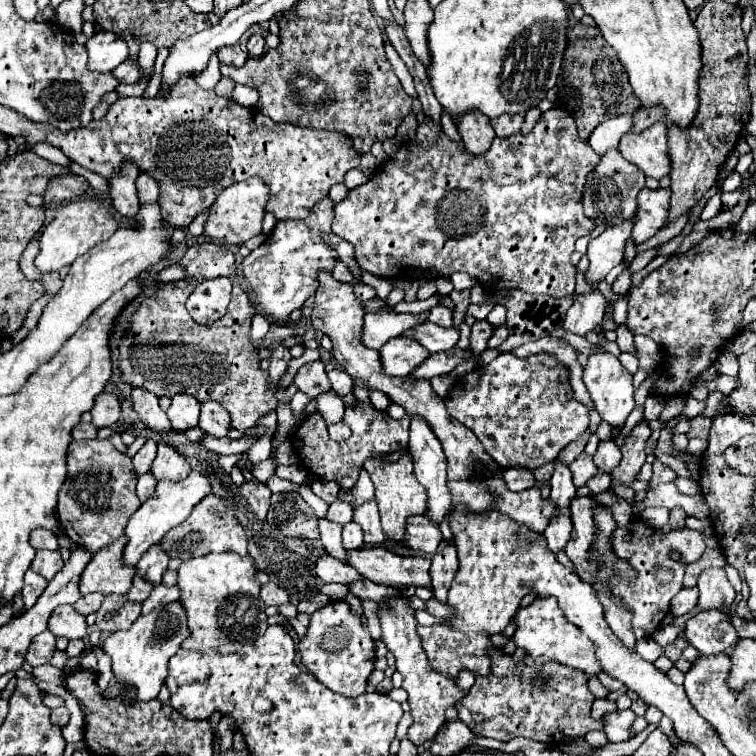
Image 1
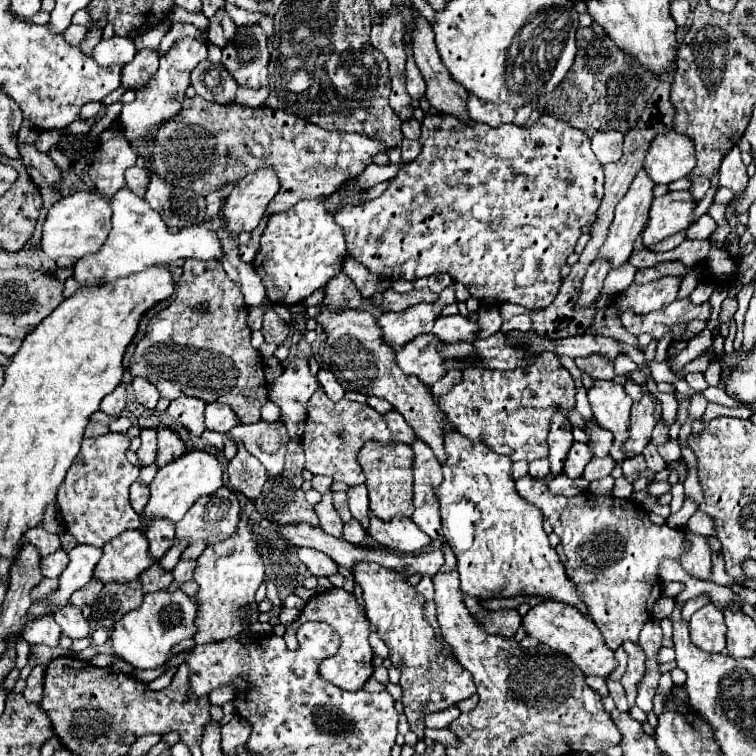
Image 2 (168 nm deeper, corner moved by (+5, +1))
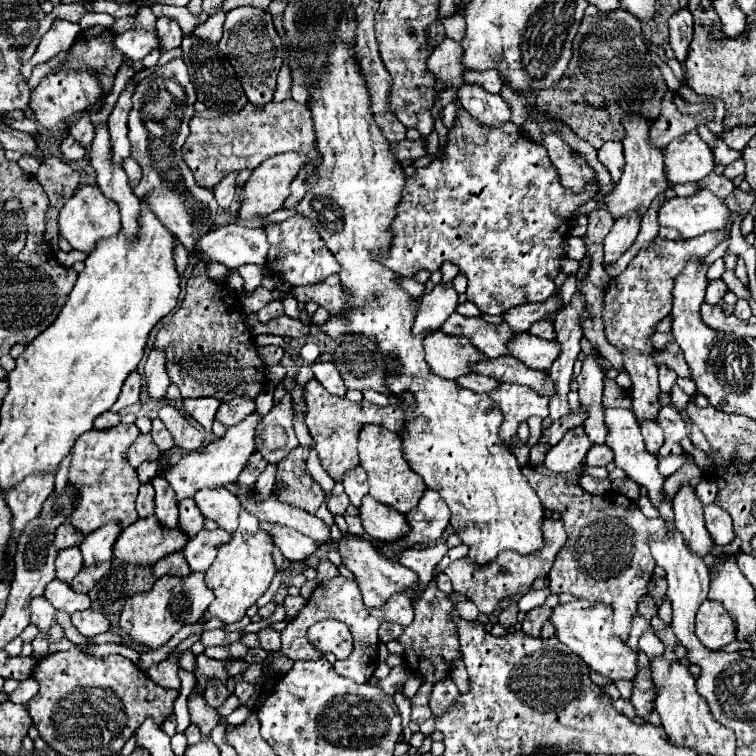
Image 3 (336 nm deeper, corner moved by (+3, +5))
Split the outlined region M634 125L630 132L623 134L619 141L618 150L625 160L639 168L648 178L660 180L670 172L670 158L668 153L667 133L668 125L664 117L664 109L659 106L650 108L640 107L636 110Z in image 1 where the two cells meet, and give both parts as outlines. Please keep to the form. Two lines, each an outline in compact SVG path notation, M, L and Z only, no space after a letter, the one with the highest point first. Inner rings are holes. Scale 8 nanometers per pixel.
M650 106L650 108L640 107L636 110L634 118L634 125L630 132L638 133L646 130L647 127L652 126L655 122L666 121L664 117L664 109L659 106Z
M659 121L638 133L627 132L618 146L625 160L639 168L646 177L658 181L670 172L668 125L667 121Z

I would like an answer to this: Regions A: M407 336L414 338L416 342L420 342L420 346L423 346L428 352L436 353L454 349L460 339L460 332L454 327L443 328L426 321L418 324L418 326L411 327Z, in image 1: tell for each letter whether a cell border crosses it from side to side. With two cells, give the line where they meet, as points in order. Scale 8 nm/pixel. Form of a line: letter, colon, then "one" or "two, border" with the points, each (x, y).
A: one

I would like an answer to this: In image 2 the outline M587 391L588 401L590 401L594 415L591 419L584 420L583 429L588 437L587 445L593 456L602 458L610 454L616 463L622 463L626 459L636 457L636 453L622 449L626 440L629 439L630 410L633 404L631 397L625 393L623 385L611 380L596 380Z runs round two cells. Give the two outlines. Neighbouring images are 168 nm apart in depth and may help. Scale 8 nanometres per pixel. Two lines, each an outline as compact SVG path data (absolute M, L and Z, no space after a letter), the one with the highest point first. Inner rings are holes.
M596 380L587 391L595 421L613 436L609 452L612 459L616 463L622 463L636 457L636 453L622 449L629 439L630 410L633 404L623 385L611 380Z
M595 417L584 420L585 426L583 427L587 439L587 445L591 449L591 453L596 457L606 457L610 452L611 445L613 444L613 436L610 431L604 429L595 421Z

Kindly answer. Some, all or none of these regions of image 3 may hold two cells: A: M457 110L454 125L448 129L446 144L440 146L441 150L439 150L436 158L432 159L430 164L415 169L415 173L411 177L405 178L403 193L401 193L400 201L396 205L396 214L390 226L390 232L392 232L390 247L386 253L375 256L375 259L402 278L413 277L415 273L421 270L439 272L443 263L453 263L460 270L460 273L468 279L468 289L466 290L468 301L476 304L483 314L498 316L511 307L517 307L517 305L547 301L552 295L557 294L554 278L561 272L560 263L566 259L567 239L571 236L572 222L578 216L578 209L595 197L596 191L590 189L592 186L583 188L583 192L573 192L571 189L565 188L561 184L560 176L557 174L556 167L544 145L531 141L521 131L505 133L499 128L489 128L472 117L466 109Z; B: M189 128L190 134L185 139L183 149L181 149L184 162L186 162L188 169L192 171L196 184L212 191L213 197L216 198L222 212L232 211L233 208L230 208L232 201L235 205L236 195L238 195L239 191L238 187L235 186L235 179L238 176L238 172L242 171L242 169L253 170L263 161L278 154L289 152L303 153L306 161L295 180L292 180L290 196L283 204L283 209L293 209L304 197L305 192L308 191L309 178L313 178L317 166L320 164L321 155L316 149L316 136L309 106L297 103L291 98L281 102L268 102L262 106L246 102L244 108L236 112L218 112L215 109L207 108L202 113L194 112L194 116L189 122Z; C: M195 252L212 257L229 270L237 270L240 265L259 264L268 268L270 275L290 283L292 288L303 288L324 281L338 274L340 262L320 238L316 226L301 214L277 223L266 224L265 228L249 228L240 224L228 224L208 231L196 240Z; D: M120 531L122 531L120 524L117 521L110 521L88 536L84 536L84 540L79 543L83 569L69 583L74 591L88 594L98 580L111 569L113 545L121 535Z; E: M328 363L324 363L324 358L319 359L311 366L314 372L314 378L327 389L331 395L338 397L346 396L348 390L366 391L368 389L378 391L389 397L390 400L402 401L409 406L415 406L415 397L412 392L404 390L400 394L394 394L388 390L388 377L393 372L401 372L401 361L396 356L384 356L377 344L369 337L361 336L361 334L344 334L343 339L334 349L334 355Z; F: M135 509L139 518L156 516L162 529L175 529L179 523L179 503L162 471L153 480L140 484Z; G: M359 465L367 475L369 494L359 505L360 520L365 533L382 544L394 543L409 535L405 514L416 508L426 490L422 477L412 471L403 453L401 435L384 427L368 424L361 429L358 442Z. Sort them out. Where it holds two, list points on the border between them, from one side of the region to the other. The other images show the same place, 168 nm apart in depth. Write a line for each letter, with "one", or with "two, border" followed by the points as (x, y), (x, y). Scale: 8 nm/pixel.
A: one
B: two, border (237, 172), (228, 173), (211, 190)
C: two, border (264, 228), (268, 243), (264, 266)
D: two, border (110, 562), (103, 561), (83, 568)
E: two, border (331, 358), (339, 374), (346, 389)
F: two, border (151, 481), (154, 489), (154, 513)
G: two, border (368, 494), (377, 501), (404, 514)

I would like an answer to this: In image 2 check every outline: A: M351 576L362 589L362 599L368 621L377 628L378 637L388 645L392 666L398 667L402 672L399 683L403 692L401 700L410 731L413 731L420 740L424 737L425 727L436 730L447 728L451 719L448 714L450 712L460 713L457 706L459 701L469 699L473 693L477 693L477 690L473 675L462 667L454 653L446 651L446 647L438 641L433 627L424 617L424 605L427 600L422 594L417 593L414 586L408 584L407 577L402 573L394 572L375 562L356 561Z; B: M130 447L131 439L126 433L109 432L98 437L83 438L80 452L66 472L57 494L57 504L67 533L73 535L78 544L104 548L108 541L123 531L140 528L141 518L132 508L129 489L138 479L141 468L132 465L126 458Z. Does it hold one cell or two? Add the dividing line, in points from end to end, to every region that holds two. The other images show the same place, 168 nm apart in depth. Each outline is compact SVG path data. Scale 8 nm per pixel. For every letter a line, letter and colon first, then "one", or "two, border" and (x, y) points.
A: two, border (456, 704), (451, 704), (436, 712), (430, 712), (424, 718), (425, 726)
B: one

